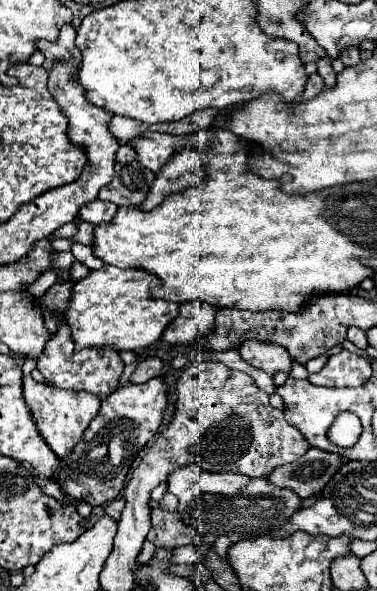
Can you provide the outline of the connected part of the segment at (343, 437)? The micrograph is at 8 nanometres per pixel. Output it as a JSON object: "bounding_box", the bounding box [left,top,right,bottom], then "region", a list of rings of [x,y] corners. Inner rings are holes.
{"bounding_box":[329,412,361,448],"region":[[[345,412],[337,418],[337,422],[333,422],[333,428],[329,428],[329,438],[341,446],[341,448],[347,448],[347,446],[353,446],[361,436],[361,422],[355,414],[351,412]]]}

